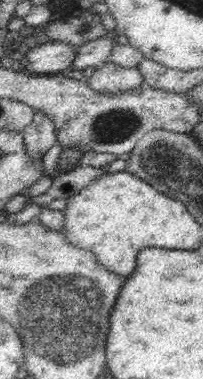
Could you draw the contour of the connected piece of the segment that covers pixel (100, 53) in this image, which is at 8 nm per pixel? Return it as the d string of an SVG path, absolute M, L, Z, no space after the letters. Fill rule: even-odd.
M116 31L106 32L106 36L85 42L85 44L77 47L75 59L69 66L71 70L85 71L86 68L99 66L101 63L108 61L111 48L114 45L113 37L116 34Z

